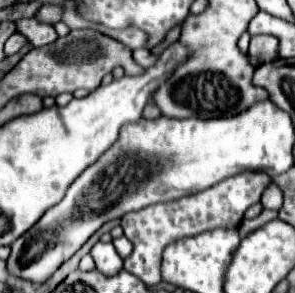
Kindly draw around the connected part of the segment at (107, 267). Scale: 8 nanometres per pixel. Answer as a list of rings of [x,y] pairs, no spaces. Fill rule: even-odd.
[[[97,242],[89,254],[95,260],[97,270],[101,270],[101,274],[105,274],[105,276],[115,276],[119,270],[123,270],[123,258],[117,254],[117,250],[111,242],[109,244]]]

